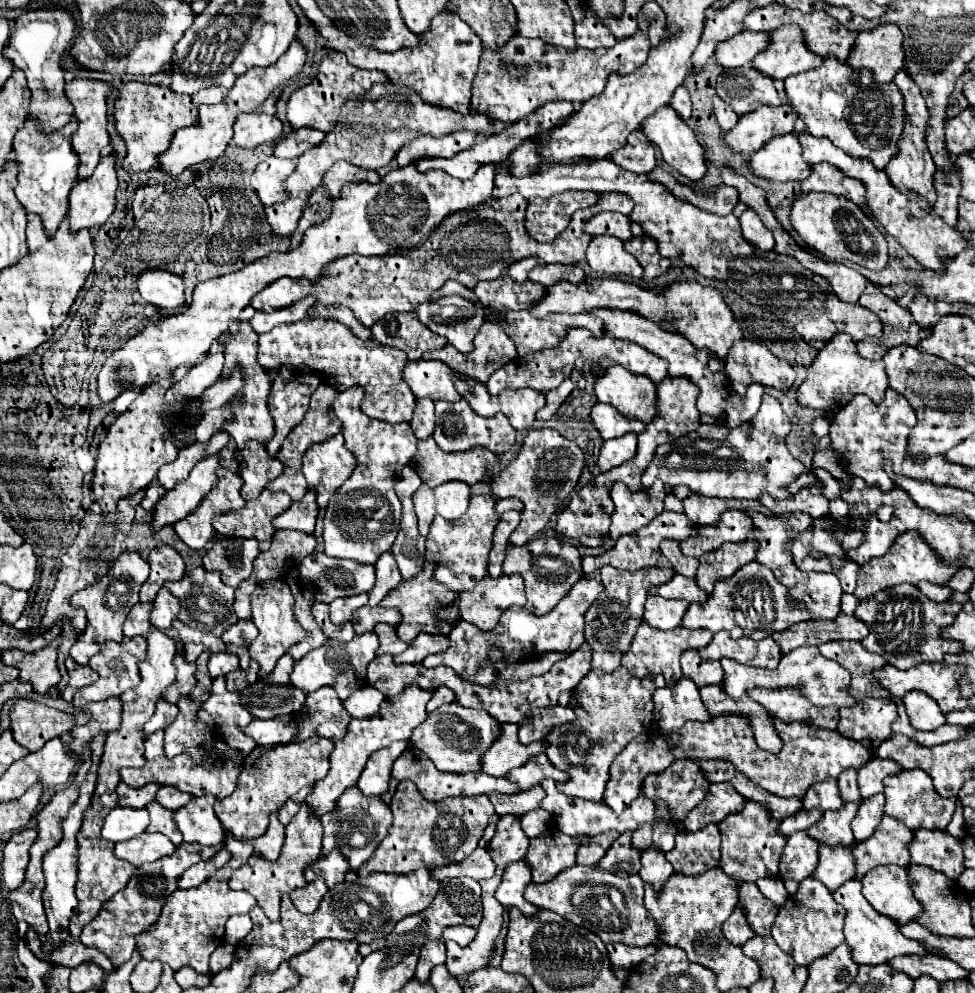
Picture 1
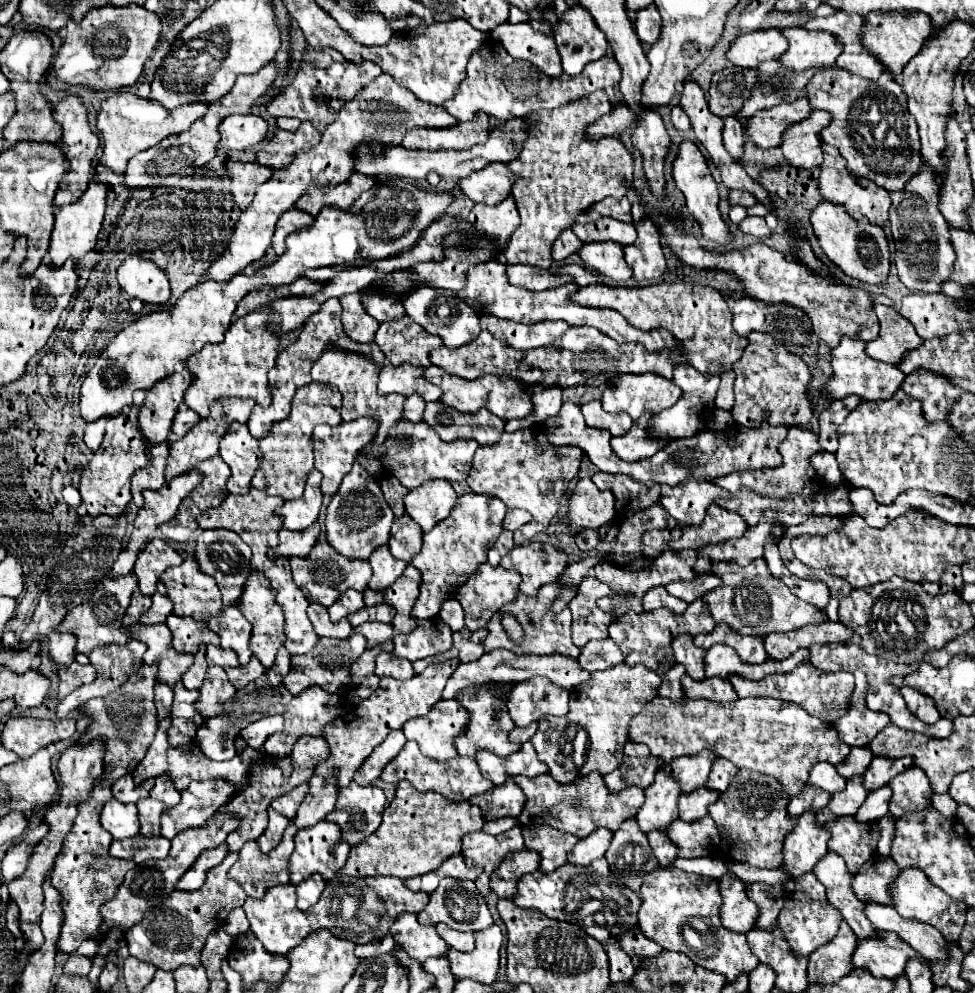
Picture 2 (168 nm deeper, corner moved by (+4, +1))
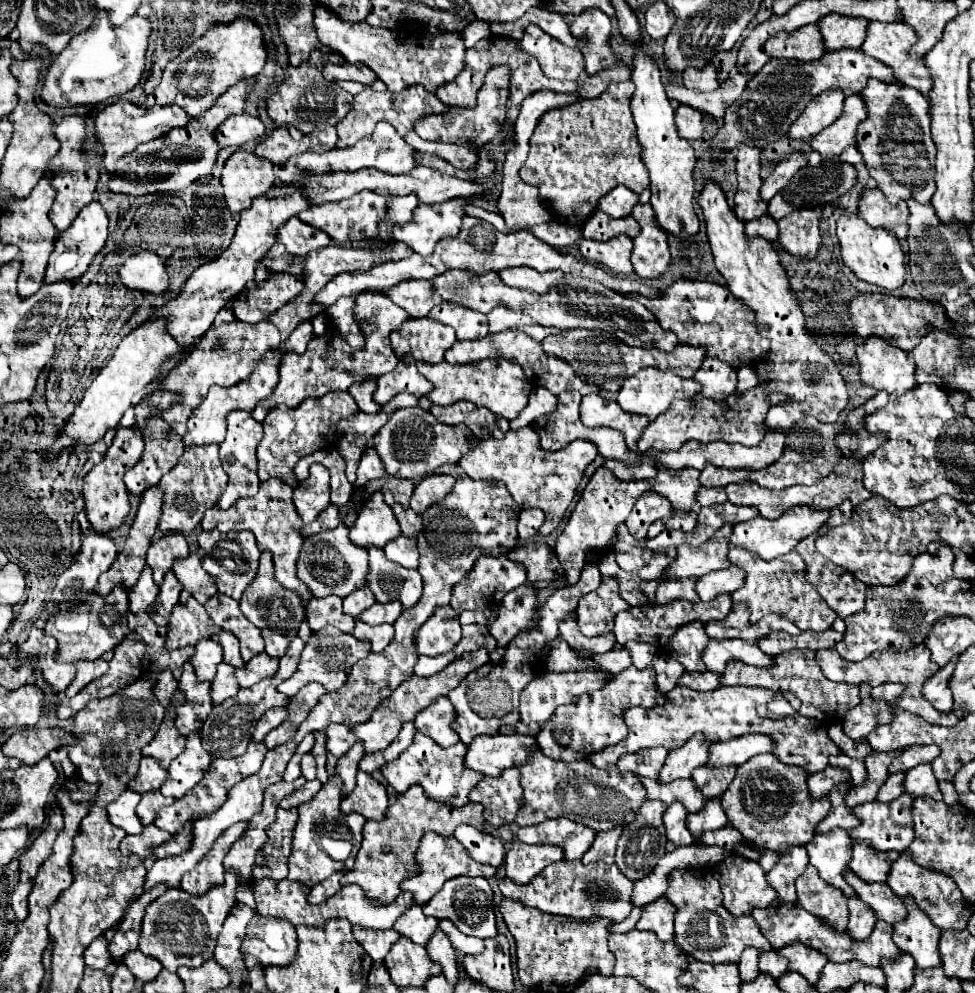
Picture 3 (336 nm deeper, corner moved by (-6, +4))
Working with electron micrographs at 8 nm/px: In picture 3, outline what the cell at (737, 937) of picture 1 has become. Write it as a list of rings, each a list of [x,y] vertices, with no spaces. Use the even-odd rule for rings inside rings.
[[[741,855],[713,867],[713,875],[721,883],[723,905],[735,917],[747,915],[753,909],[769,907],[777,893],[767,885],[765,871],[757,861]]]

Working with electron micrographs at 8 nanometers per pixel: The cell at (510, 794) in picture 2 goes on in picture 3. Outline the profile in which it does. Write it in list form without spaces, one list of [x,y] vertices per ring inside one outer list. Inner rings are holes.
[[[505,769],[495,779],[485,777],[483,781],[479,781],[479,785],[475,785],[469,799],[485,807],[487,823],[495,827],[513,823],[519,811],[519,801],[523,799],[523,789],[519,785],[519,769]]]

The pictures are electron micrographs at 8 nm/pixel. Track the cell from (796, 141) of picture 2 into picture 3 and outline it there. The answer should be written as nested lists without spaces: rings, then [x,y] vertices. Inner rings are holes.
[[[857,95],[845,97],[845,107],[833,125],[811,137],[809,145],[813,151],[817,151],[823,159],[833,159],[837,157],[843,149],[849,145],[855,145],[855,129],[859,121],[863,121],[865,109],[863,109],[863,99]]]

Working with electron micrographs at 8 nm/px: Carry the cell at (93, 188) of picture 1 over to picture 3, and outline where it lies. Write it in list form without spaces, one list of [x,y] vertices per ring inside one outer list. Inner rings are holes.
[[[91,201],[87,207],[83,207],[79,211],[79,215],[73,219],[73,223],[69,225],[69,229],[61,231],[59,237],[55,239],[55,249],[49,257],[45,281],[53,283],[53,281],[79,279],[87,271],[87,267],[95,259],[95,255],[103,249],[103,245],[107,241],[107,225],[109,225],[107,213],[105,213],[105,209],[101,207],[99,201]]]

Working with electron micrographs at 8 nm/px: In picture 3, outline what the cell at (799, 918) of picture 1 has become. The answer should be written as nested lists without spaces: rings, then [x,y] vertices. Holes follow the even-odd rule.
[[[813,865],[797,879],[797,903],[811,915],[823,919],[837,933],[845,931],[849,917],[847,899],[837,887],[825,883]]]

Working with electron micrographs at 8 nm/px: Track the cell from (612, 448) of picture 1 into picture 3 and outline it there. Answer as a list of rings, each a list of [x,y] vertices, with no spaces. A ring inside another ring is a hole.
[[[753,387],[741,395],[741,401],[731,395],[725,405],[715,401],[673,401],[669,409],[659,415],[655,421],[647,425],[643,435],[637,441],[639,451],[657,449],[657,451],[675,451],[679,445],[683,445],[689,439],[695,439],[703,445],[713,441],[725,441],[725,443],[741,443],[741,445],[757,445],[763,439],[763,433],[769,429],[763,425],[763,415],[771,405],[777,405],[783,401],[781,393],[763,393],[763,389]]]

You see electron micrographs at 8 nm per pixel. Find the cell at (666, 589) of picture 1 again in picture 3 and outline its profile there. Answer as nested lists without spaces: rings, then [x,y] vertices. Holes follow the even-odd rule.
[[[729,567],[697,579],[695,591],[701,601],[711,601],[715,595],[733,593],[741,585],[743,585],[743,571],[739,567]]]

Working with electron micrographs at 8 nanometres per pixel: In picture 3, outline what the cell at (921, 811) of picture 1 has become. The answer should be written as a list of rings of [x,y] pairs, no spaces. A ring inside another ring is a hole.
[[[917,765],[915,769],[909,769],[905,773],[905,793],[913,799],[917,797],[933,797],[941,799],[941,791],[937,787],[937,779],[931,771],[931,765]]]

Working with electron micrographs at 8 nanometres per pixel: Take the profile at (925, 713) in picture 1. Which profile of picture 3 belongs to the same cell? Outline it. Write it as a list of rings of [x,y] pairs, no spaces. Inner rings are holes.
[[[951,661],[945,667],[941,667],[933,677],[929,677],[923,685],[923,697],[941,713],[949,713],[953,707],[953,697],[947,687],[953,669],[955,669],[955,663]]]

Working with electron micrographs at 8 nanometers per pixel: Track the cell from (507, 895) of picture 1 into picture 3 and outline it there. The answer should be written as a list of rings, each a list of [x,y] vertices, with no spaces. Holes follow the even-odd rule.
[[[513,841],[505,859],[505,871],[511,881],[523,885],[539,875],[547,865],[563,859],[563,851],[553,845],[527,845]]]

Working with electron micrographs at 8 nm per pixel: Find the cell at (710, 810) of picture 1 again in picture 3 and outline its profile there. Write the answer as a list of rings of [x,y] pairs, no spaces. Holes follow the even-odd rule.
[[[641,779],[645,789],[647,789],[647,797],[649,799],[659,799],[665,805],[671,803],[681,803],[689,813],[699,813],[705,805],[707,805],[707,797],[701,795],[701,791],[695,787],[695,783],[691,779],[679,779],[679,781],[671,781],[667,785],[653,781],[653,779]]]

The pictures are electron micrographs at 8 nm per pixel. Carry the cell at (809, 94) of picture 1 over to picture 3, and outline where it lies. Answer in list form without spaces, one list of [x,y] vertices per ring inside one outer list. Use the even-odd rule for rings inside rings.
[[[869,79],[859,97],[867,107],[867,119],[857,127],[857,149],[877,189],[881,189],[891,203],[915,197],[919,203],[929,205],[935,193],[935,143],[929,133],[931,119],[927,97],[915,89],[879,79]]]

